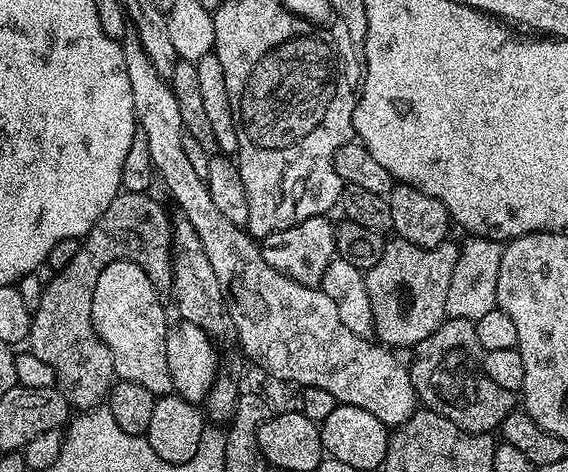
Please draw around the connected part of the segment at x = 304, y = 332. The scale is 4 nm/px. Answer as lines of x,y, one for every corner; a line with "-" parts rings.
129,37
123,43
125,49
125,60
127,61
127,77
131,77
131,97
135,101
135,113
137,114
137,125
140,130
147,133
147,146
151,149
151,161
155,168
156,174
163,182
169,186
169,195
173,199
177,199
180,214
187,217
187,221
191,221
191,225
195,225
195,233
199,233
199,241
203,243
203,253
207,253
207,258
211,261
211,269
215,269
215,277
219,277
219,285
225,291
225,302
229,308
229,316
233,322
232,330
237,331
237,339
241,342
241,347
245,350
245,355
253,363
258,363
263,370
269,375
274,375
277,379
282,379
285,383
298,383
301,389
306,387
314,387
315,389
327,389
327,393
331,393
331,397
335,397
338,403
346,403
347,405
355,405
359,409
367,409
367,413
371,413
375,417
379,417
379,421
383,421
386,427
396,429
401,424
408,421
413,412
418,410
419,400
413,382
409,376
409,368
403,362
400,363
396,359
394,352
384,345
378,345
369,339
361,339
355,333
351,333
351,329
347,329
347,325
343,325
337,316
335,309
335,301
331,301
331,297
327,297
327,293
315,287
304,287
295,281
291,281
287,277
283,277
283,273
279,273
275,269
271,269
271,265
267,265
267,261
263,261
261,256
261,248
255,242
252,235
249,234
245,227
236,227
231,221
227,221
227,217
223,217
223,213
219,213
219,209
211,202
211,193
207,189
205,179
199,177
199,173
195,173
195,168
191,166
191,161
187,161
187,156
183,150
183,117
179,117
179,101
175,101
175,93
170,86
168,80
155,69
155,65
151,65
151,61
147,57
147,53
143,49
143,45
136,37

